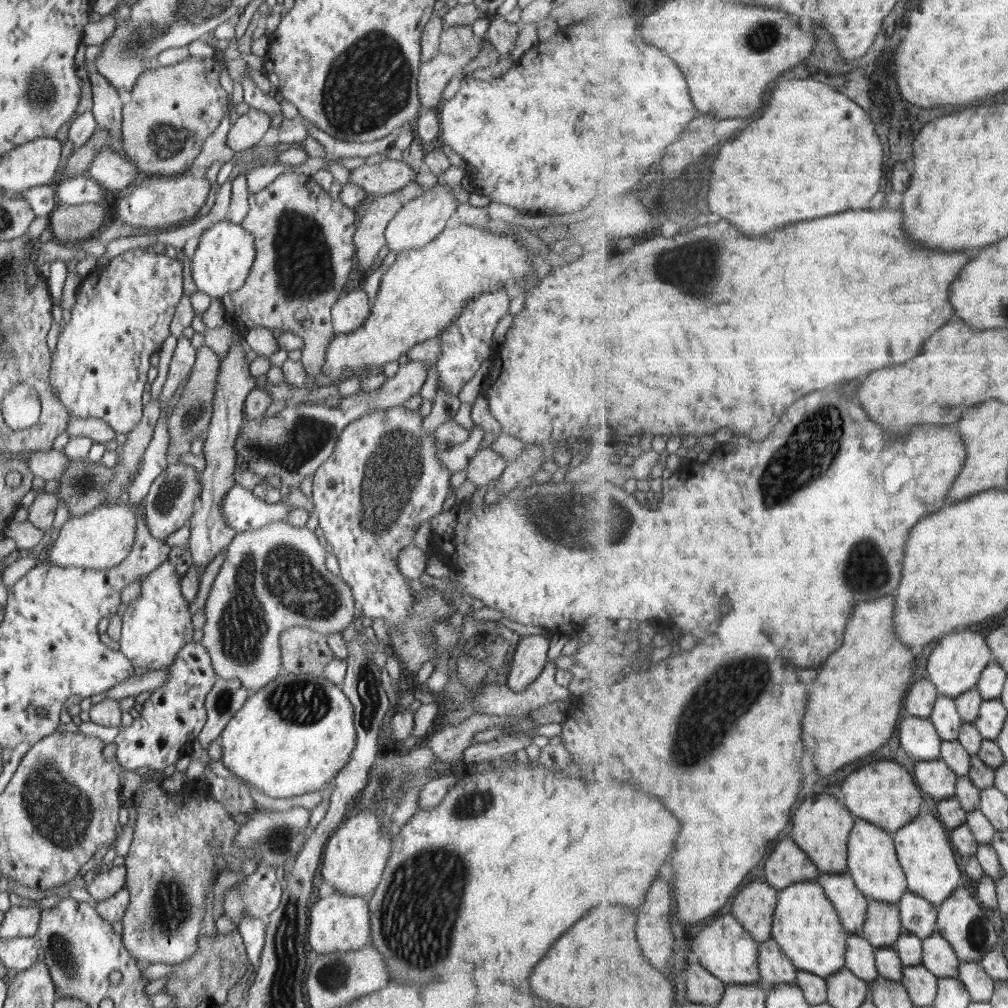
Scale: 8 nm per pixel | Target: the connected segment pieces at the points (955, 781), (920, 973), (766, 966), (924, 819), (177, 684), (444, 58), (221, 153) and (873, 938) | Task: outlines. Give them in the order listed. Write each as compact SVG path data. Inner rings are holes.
M945 760L922 761L915 768L918 785L928 790L936 803L948 798L955 798L959 790L961 776Z
M924 964L907 965L902 982L908 987L917 1006L932 1007L939 995L940 979L940 976Z
M774 938L761 944L760 970L762 983L768 989L783 982L798 983L801 968L796 966L791 956L786 954L783 946Z
M931 813L920 815L894 835L912 891L941 905L962 887L965 878L958 862L958 848L952 844L951 830L940 816Z
M200 641L185 644L169 665L167 679L155 688L143 703L140 718L128 727L120 726L120 732L112 744L116 745L115 758L121 768L137 771L140 768L162 773L171 764L193 751L196 738L206 722L207 707L204 707L208 691L214 686L217 676L211 658Z
M472 25L444 27L441 32L438 55L426 61L424 65L420 65L419 67L419 77L417 83L423 110L439 108L439 103L443 101L442 92L444 92L444 88L448 86L448 82L456 76L456 72L458 72L460 68L463 69L464 66L466 66L466 64L471 62L473 59L481 56L483 40L484 38L474 35Z
M230 114L224 115L215 131L201 145L200 154L195 158L193 166L196 168L211 165L216 161L230 161L234 156L235 150L232 150L227 143L228 133L231 129Z
M871 897L864 937L879 948L895 947L900 937L909 933L905 926L899 903L886 902Z

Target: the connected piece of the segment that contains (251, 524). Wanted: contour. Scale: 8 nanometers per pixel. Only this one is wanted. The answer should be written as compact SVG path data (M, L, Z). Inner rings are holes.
M239 484L232 485L223 496L221 507L224 522L238 533L257 529L269 522L286 521L291 509L286 499L284 503L281 500L276 504L268 504Z

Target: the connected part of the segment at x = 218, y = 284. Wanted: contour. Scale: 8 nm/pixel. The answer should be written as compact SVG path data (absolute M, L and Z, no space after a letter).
M228 220L214 223L200 236L192 258L192 279L198 291L222 299L244 285L255 260L255 241L250 232Z

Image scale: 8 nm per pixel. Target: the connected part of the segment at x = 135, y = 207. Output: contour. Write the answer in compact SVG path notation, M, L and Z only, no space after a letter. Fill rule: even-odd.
M190 173L178 175L148 175L138 181L137 185L127 190L118 204L117 217L122 223L138 229L151 228L154 231L166 230L166 227L176 226L181 220L188 221L204 206L210 192L210 183L205 177L194 178Z

